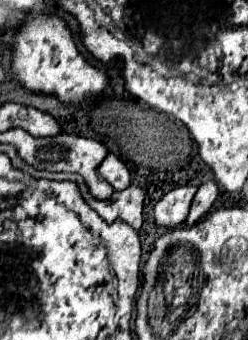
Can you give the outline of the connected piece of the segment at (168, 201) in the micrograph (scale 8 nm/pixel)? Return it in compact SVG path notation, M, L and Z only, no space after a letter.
M177 187L173 191L169 191L167 195L163 195L155 207L153 207L153 215L155 215L155 223L159 227L177 227L185 221L191 199L195 195L197 187Z

